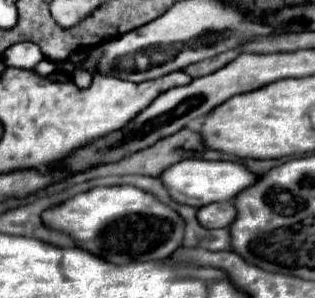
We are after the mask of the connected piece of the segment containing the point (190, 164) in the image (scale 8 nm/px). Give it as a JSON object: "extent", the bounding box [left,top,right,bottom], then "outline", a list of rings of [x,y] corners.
{"extent":[161,160,259,206],"outline":[[[183,160],[179,164],[173,164],[171,168],[167,168],[161,174],[161,180],[165,184],[165,188],[169,190],[171,198],[175,202],[187,204],[187,206],[207,206],[213,202],[227,202],[227,200],[235,200],[239,192],[251,188],[259,176],[255,172],[251,172],[247,166],[239,164],[239,162],[231,162],[231,160]]]}

